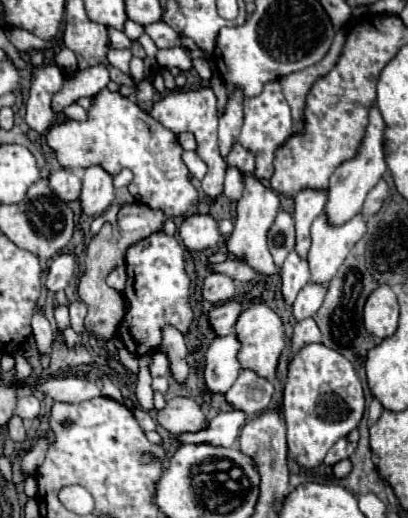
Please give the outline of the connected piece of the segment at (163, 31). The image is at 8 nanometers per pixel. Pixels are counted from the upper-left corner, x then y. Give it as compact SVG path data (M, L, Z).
M154 22L154 24L148 24L144 28L144 32L154 40L154 44L158 48L174 48L174 46L180 46L180 36L168 24Z

